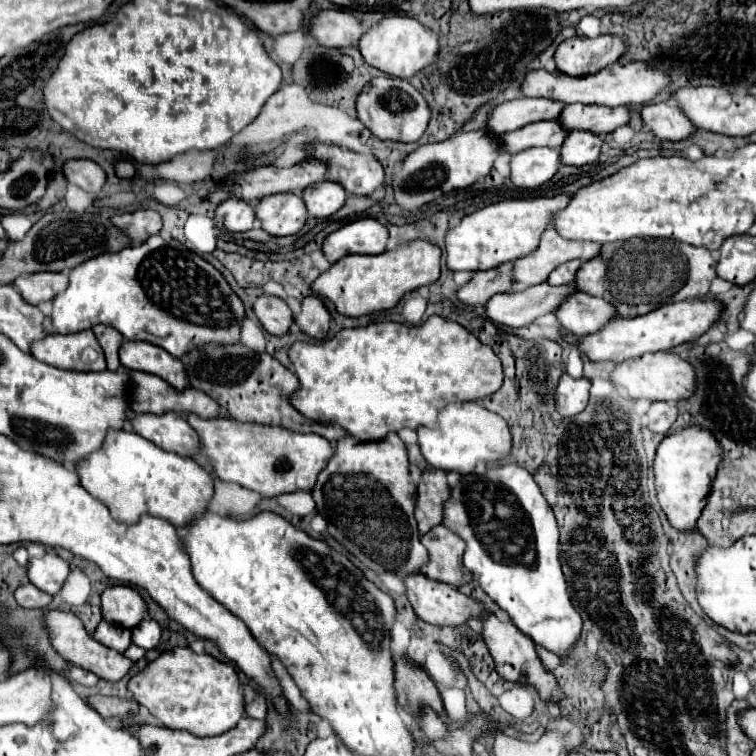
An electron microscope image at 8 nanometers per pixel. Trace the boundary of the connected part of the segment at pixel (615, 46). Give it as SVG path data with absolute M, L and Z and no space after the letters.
M599 35L595 39L573 37L557 47L555 63L561 73L583 77L619 61L625 51L627 43L615 35Z

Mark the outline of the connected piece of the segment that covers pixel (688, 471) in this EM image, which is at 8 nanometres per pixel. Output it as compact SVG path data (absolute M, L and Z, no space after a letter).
M685 427L681 433L667 435L657 447L653 471L655 489L661 509L665 511L671 527L681 533L693 533L697 517L705 507L705 499L711 489L711 481L721 463L721 447L715 437L701 427Z

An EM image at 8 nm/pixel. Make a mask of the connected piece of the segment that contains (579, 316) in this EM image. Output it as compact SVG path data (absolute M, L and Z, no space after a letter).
M573 291L571 297L565 297L559 309L555 309L555 317L563 329L581 337L599 331L613 317L613 305L605 299Z

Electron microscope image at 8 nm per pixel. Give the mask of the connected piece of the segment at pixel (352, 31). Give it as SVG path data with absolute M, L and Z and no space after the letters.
M327 9L313 19L311 35L325 47L351 47L357 45L365 35L367 27L363 21L343 9Z

